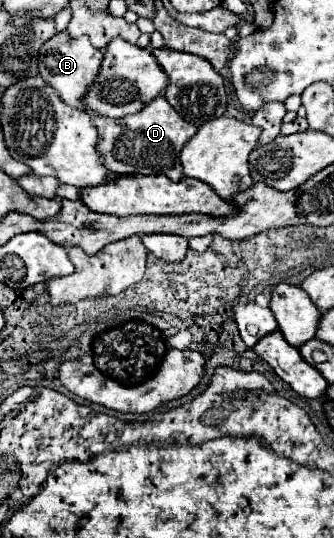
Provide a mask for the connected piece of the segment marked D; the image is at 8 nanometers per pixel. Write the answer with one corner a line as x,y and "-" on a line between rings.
162,95
134,115
124,119
94,117
92,125
98,131
98,153
104,159
108,171
120,175
162,173
172,181
180,181
184,177
180,165
180,149
196,133
196,127
184,121

